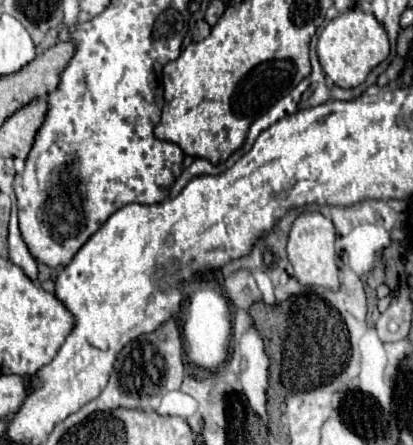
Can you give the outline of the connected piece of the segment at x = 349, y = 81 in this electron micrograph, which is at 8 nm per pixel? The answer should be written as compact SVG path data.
M348 10L338 18L330 20L318 36L318 60L328 78L340 88L354 88L362 84L372 68L376 68L390 54L390 44L384 26L374 18L372 12Z

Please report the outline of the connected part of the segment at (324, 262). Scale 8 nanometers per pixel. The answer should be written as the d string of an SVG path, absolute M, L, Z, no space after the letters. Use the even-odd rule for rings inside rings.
M316 206L303 210L298 218L292 222L292 230L290 230L290 236L288 236L288 246L286 246L288 260L292 264L292 276L304 286L316 284L316 286L324 286L324 288L330 288L330 290L338 290L338 286L340 286L340 282L338 282L338 268L340 266L338 261L339 257L342 256L340 236L346 236L346 234L336 232L336 226L328 216L328 206Z

